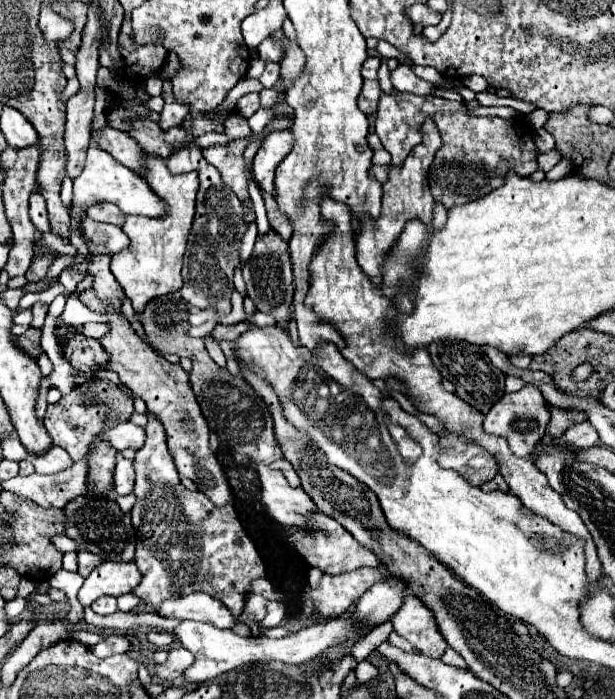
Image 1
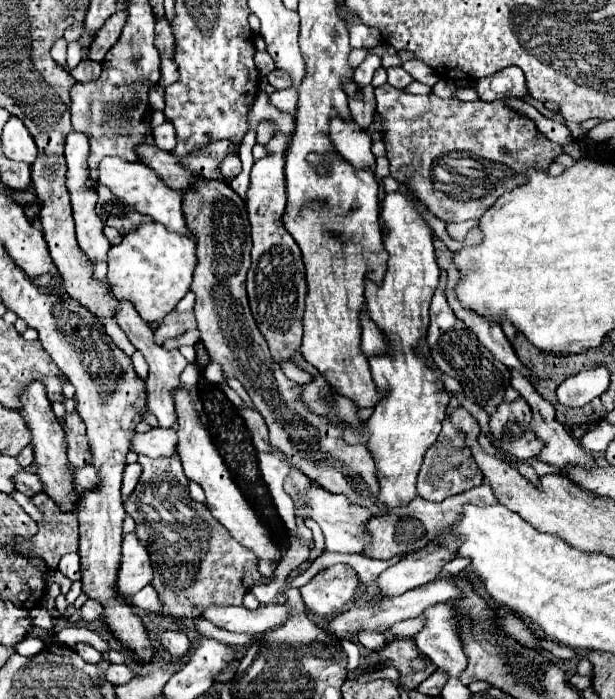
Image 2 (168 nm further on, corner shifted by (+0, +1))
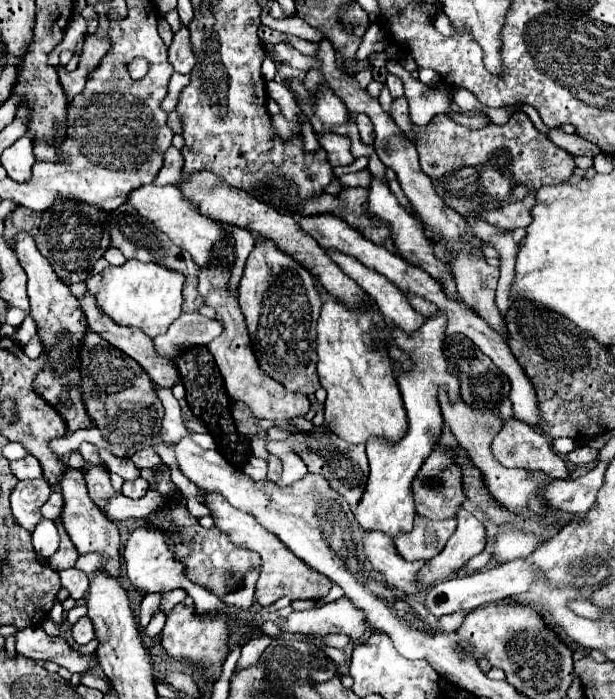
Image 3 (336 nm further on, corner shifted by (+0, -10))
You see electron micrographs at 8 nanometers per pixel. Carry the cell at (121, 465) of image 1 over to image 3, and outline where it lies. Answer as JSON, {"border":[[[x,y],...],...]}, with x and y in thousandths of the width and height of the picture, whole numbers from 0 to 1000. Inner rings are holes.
{"border":[[[223,682],[220,688],[203,688],[197,705],[200,705],[203,711],[226,714],[226,711],[233,711],[233,708],[239,705],[239,700],[242,700],[242,691],[239,691],[233,682]]]}

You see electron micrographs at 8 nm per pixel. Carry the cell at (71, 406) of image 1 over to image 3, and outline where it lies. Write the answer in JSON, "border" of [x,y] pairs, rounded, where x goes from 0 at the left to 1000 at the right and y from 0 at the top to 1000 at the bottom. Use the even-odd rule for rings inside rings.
{"border":[[[138,662],[138,691],[145,700],[145,711],[158,720],[158,725],[164,725],[164,720],[171,720],[171,714],[187,705],[177,688],[177,674],[167,665]]]}

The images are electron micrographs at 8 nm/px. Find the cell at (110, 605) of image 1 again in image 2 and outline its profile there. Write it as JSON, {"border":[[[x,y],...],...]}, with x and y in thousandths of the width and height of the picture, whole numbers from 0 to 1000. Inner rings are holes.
{"border":[[[141,858],[135,867],[132,867],[132,887],[135,890],[148,890],[148,887],[158,887],[167,876],[167,867],[154,858]]]}

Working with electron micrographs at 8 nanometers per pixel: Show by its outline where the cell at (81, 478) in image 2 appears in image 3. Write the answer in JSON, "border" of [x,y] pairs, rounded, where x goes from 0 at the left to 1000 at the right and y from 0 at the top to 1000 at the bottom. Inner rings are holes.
{"border":[[[190,705],[190,708],[184,708],[184,711],[174,714],[171,737],[180,745],[200,745],[200,742],[213,742],[213,740],[233,742],[236,737],[242,737],[252,728],[265,725],[259,717],[262,714],[255,714],[255,708],[249,708],[249,705],[239,705],[236,711],[229,711],[223,717],[207,714],[200,705]]]}

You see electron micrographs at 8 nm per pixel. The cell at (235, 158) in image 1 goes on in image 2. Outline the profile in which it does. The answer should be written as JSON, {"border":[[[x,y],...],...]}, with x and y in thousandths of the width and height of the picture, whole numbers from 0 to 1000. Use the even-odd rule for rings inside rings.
{"border":[[[366,223],[359,235],[359,249],[366,252],[366,260],[376,260],[389,249],[389,240],[392,240],[389,223]]]}

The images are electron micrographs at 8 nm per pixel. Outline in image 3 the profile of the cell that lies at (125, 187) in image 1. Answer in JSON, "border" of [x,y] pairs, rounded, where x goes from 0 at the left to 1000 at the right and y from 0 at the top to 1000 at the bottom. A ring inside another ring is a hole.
{"border":[[[233,265],[210,276],[207,290],[220,296],[236,313],[242,313],[255,328],[262,328],[288,353],[307,359],[324,382],[333,382],[333,376],[340,373],[340,359],[346,359],[346,348],[359,342],[359,322],[343,310],[327,308],[320,296],[314,296],[304,285],[294,285],[294,273],[288,273],[285,265]]]}

